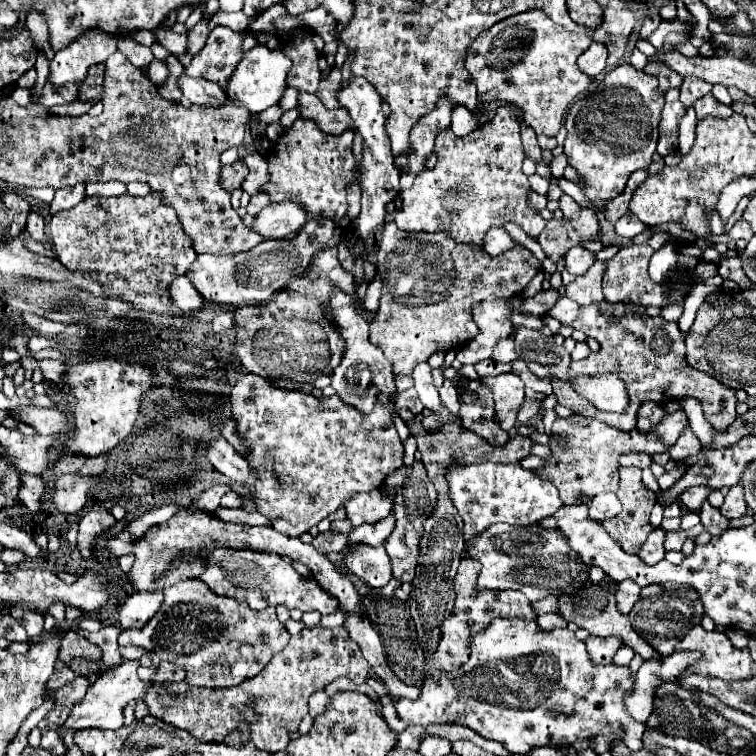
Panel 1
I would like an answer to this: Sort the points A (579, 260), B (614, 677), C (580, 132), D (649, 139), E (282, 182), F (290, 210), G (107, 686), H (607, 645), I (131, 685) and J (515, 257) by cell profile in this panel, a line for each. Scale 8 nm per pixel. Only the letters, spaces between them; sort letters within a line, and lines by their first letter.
A
B
C D
E
F
G I
H
J

